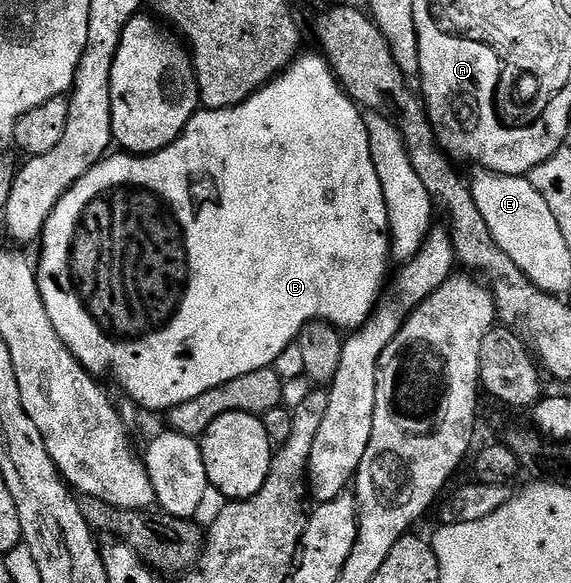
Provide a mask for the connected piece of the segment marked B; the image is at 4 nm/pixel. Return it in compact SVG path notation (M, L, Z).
M299 55L294 64L287 68L285 72L275 76L269 84L260 88L253 96L248 97L243 104L237 104L235 108L212 108L195 112L190 120L190 125L167 148L162 148L158 152L151 152L149 156L136 156L133 154L118 154L122 156L114 156L115 154L107 155L88 174L84 174L84 178L79 180L74 187L76 192L106 193L99 200L92 201L87 206L86 213L83 216L80 205L63 202L58 204L57 210L49 218L47 228L43 232L43 238L40 242L40 247L42 247L42 264L40 260L37 269L40 294L44 298L48 316L52 318L52 324L56 326L56 332L60 334L62 341L70 348L72 355L85 366L87 372L91 374L111 372L122 383L122 388L126 391L125 395L147 413L162 411L162 413L165 413L167 410L180 406L184 402L192 402L192 398L200 398L200 394L204 394L216 386L224 386L228 382L232 382L232 378L240 378L244 374L252 374L261 368L277 365L279 358L284 355L287 348L291 347L303 335L307 326L315 322L329 322L339 330L347 330L346 328L358 330L370 323L376 309L379 307L380 301L378 299L382 296L382 287L385 286L386 275L390 272L392 241L390 239L390 215L388 214L388 206L384 198L384 186L380 186L380 174L376 174L376 162L372 158L370 135L366 129L368 120L364 115L363 109L355 104L351 96L338 83L338 77L334 75L334 70L330 67L329 60L326 59L325 55L317 55Z

